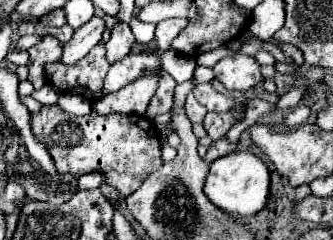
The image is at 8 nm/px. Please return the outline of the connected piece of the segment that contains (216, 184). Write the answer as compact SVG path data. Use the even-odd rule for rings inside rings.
M230 153L214 159L204 181L206 197L222 211L236 217L250 217L264 209L268 201L268 187L270 187L268 167L252 153Z

